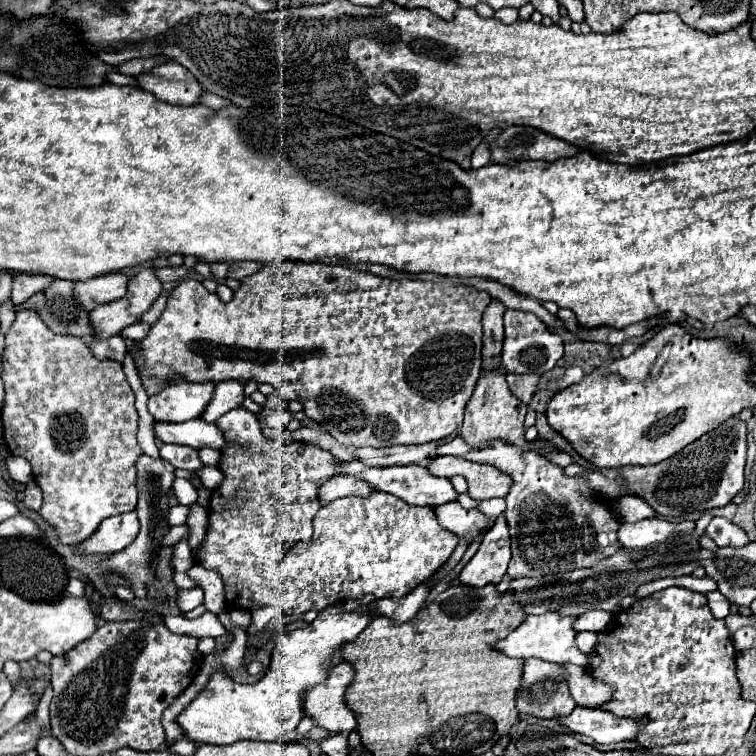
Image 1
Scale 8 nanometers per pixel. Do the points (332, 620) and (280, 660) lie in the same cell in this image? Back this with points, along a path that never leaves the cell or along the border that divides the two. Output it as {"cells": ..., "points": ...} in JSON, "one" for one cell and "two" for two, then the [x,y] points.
{"cells":"one","points":[[331,622],[291,655]]}

